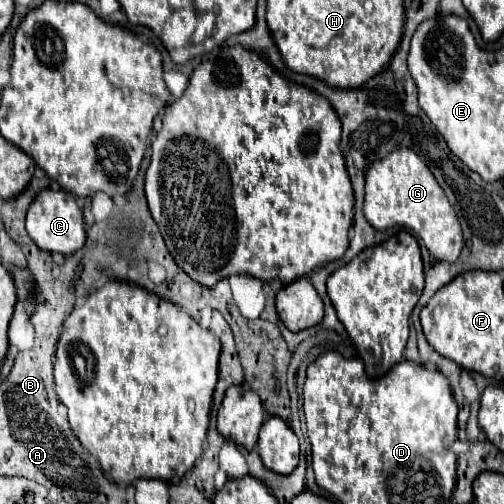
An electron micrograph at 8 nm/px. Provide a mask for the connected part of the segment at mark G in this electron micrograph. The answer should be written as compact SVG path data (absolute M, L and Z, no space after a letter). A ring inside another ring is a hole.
M396 149L370 165L366 171L364 217L378 231L400 225L416 233L428 247L430 255L438 261L456 261L464 245L460 221L452 205L428 165L412 149Z

